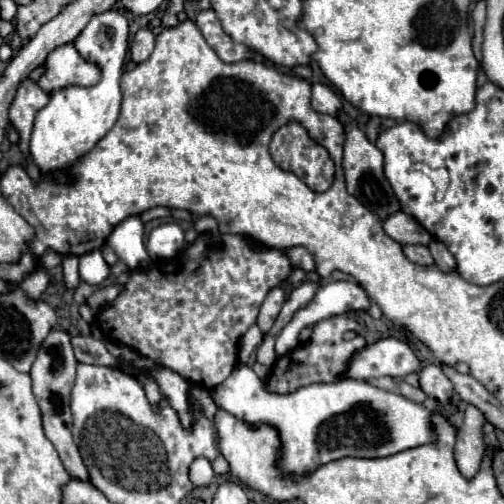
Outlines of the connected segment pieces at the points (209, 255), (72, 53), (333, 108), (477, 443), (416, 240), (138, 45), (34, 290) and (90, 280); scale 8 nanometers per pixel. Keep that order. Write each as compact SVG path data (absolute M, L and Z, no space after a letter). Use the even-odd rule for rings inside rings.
M198 235L196 243L186 247L180 259L152 263L146 271L132 271L126 289L114 299L114 303L102 309L98 321L108 341L122 343L154 363L174 369L190 383L214 389L234 371L238 363L238 341L248 327L256 323L266 293L282 283L290 269L292 267L282 251L264 245L256 247L246 235L218 235L216 239ZM208 243L214 243L220 249L210 251Z
M74 41L60 45L54 49L44 61L44 75L38 85L50 93L50 89L62 89L62 85L96 85L98 83L98 65L90 65L90 61L82 61L78 57L78 49L74 49Z
M314 83L312 85L312 109L318 113L326 113L326 115L336 117L342 111L342 101L328 85Z
M468 405L464 411L464 423L458 429L456 445L454 445L454 461L464 477L474 477L480 469L484 455L484 439L482 427L486 417L474 405Z
M398 211L396 215L388 217L384 223L384 231L388 237L398 241L400 245L428 245L432 241L432 235L418 225L410 215Z
M140 29L134 39L132 39L132 45L130 45L130 55L132 55L132 61L134 63L140 63L140 61L146 61L150 57L150 53L154 51L154 33L150 29Z
M36 269L34 273L30 273L30 277L26 277L26 281L18 283L18 287L28 297L34 297L34 299L40 299L42 291L46 289L46 285L48 285L48 273L44 269Z
M90 251L80 257L80 279L86 281L88 285L100 285L106 281L110 275L110 265L104 261L102 253Z

